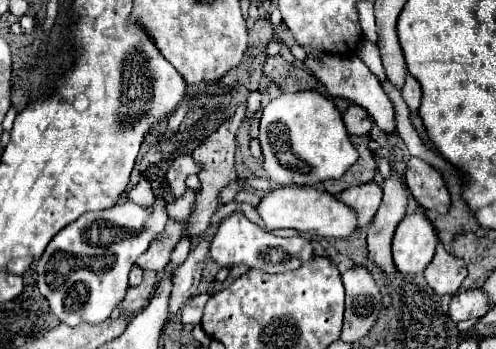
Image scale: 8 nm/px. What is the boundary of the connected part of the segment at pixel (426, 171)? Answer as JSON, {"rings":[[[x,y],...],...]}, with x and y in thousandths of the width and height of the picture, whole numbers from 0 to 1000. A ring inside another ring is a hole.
{"rings":[[[831,447],[823,458],[815,510],[823,550],[835,562],[847,596],[875,602],[883,613],[899,613],[907,602],[907,556],[879,481]]]}

